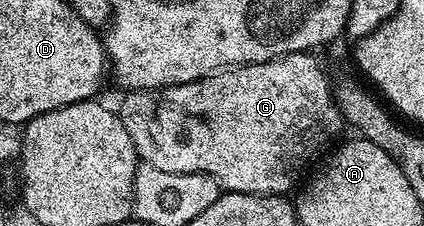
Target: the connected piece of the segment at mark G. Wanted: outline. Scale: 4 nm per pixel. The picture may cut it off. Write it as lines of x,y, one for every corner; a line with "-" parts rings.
313,52
285,54
282,58
272,58
266,62
248,62
246,66
234,66
208,74
187,84
164,86
161,90
131,90
124,95
119,113
127,132
131,132
131,140
137,149
137,157
144,165
159,168
159,172
168,174
209,174
216,178
226,191
234,190
244,194
279,194
288,195
289,189
301,178
301,173
309,166
309,161
340,132
343,127
341,109
337,106
334,79
329,79
323,63

